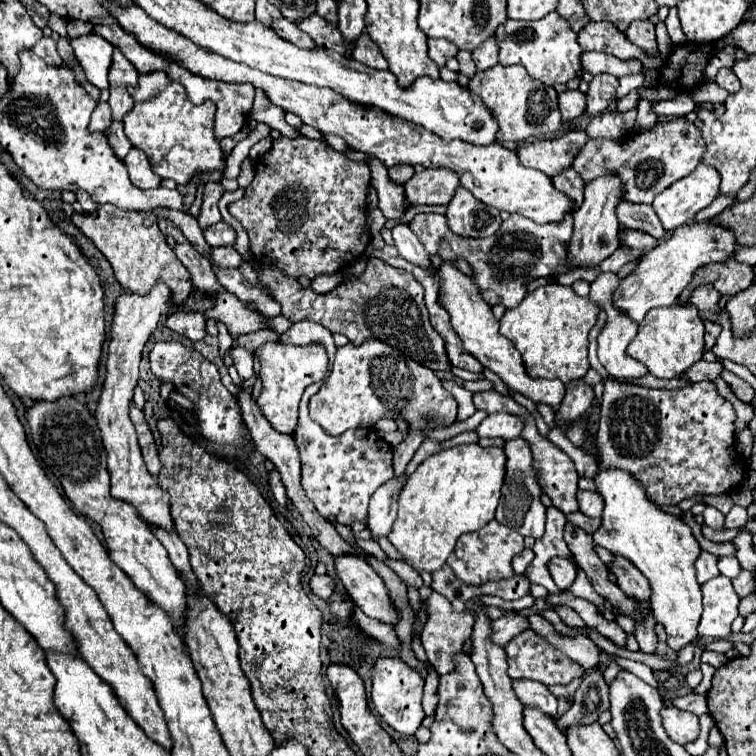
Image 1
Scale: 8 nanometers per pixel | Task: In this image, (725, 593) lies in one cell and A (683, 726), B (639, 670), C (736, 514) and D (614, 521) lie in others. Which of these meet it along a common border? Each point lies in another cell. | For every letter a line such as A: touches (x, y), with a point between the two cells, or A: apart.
A: apart
B: apart
C: apart
D: touches (702, 610)

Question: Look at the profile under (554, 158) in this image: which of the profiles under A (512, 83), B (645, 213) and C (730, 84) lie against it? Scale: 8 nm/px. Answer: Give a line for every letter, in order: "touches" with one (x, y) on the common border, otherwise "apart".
A: touches (539, 138)
B: apart
C: apart

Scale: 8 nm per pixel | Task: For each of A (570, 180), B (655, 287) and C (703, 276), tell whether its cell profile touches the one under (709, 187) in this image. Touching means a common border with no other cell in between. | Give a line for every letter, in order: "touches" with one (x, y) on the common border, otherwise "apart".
A: apart
B: touches (682, 224)
C: apart

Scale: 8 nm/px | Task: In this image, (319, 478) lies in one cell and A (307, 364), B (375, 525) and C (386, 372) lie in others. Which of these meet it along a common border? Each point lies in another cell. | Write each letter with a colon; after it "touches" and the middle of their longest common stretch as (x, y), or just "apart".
A: touches (299, 404)
B: touches (372, 494)
C: touches (322, 426)

